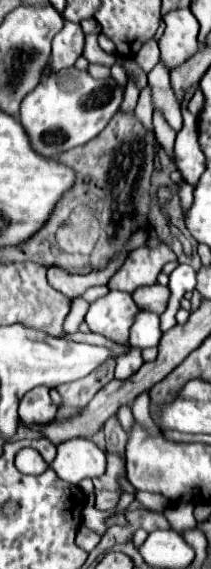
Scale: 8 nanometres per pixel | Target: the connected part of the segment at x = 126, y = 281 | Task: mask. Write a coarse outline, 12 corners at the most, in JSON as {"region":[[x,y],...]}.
{"region":[[167,245],[131,251],[107,283],[133,293],[175,261]]}

